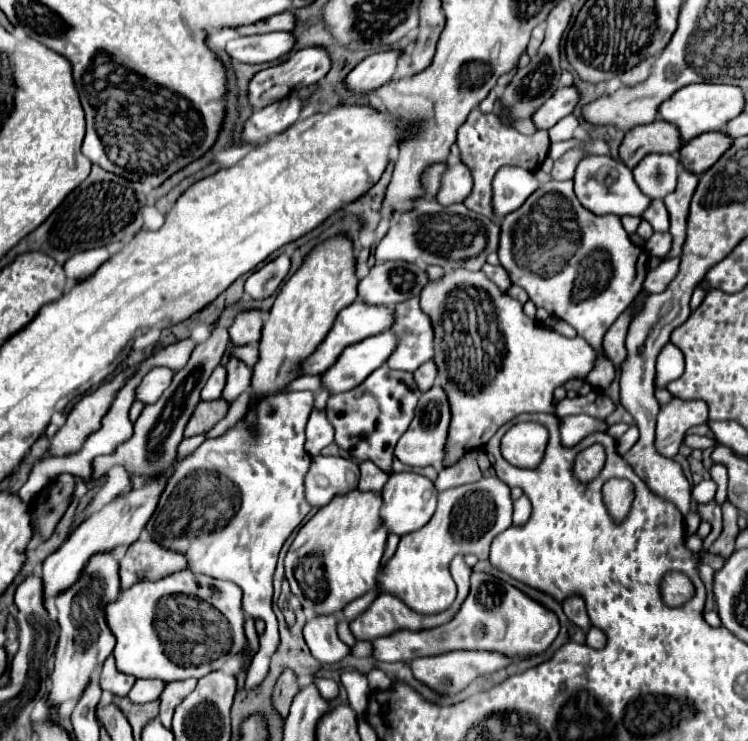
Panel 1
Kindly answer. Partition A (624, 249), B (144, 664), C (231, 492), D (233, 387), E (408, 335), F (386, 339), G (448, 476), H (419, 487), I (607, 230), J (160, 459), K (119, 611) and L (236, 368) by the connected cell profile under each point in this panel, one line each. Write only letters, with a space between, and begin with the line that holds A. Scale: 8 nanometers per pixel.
A I
B K
C
D L
E
F
G
H
J

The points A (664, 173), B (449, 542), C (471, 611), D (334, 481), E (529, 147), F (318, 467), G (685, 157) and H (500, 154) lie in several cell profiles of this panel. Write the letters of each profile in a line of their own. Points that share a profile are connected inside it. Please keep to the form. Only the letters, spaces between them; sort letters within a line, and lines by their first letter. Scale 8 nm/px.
A
B
C
D F
E H
G

